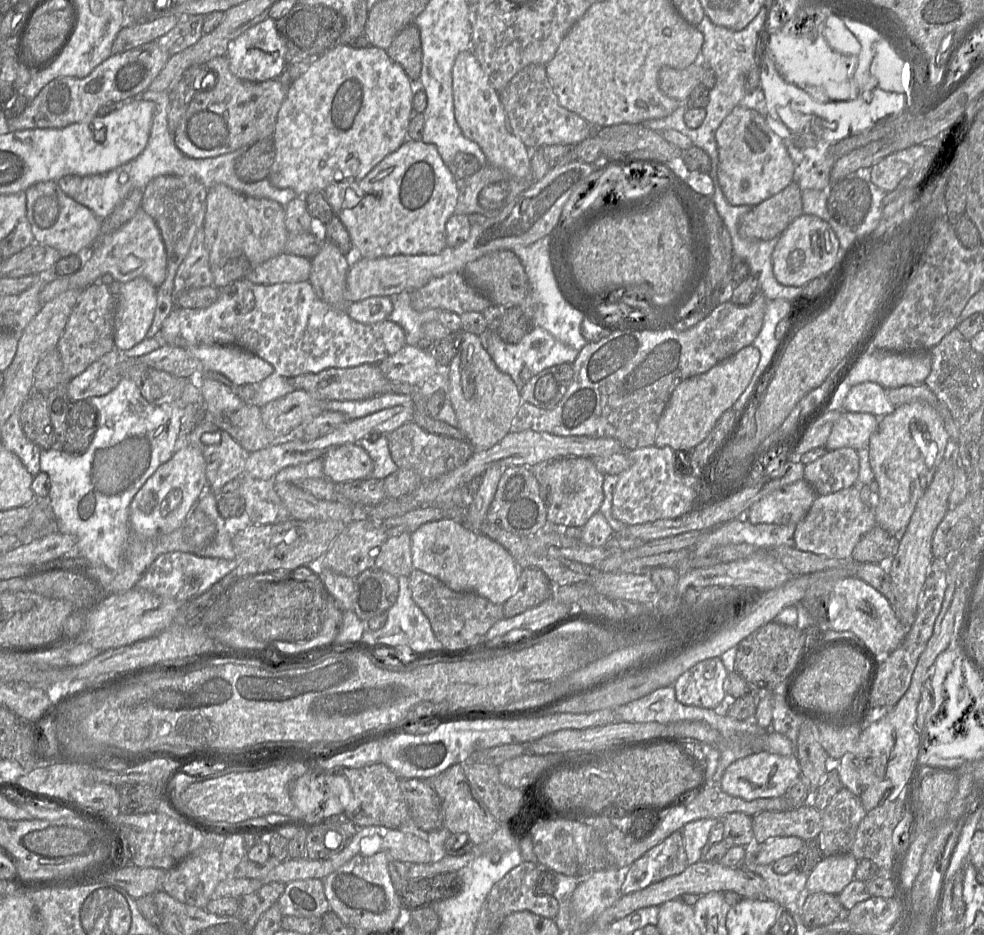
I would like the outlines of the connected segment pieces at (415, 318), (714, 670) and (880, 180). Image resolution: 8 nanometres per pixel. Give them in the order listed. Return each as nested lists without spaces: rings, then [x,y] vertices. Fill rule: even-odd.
[[[403,292],[390,297],[393,310],[388,318],[404,330],[406,344],[416,346],[417,343],[424,338],[424,324],[438,320],[441,310],[430,309],[425,311],[416,311],[410,305],[409,292]]]
[[[719,657],[709,658],[680,675],[672,686],[681,703],[728,715],[729,698],[724,689],[728,674]]]
[[[916,144],[889,154],[870,168],[871,182],[885,192],[893,191],[926,152],[924,145]]]

